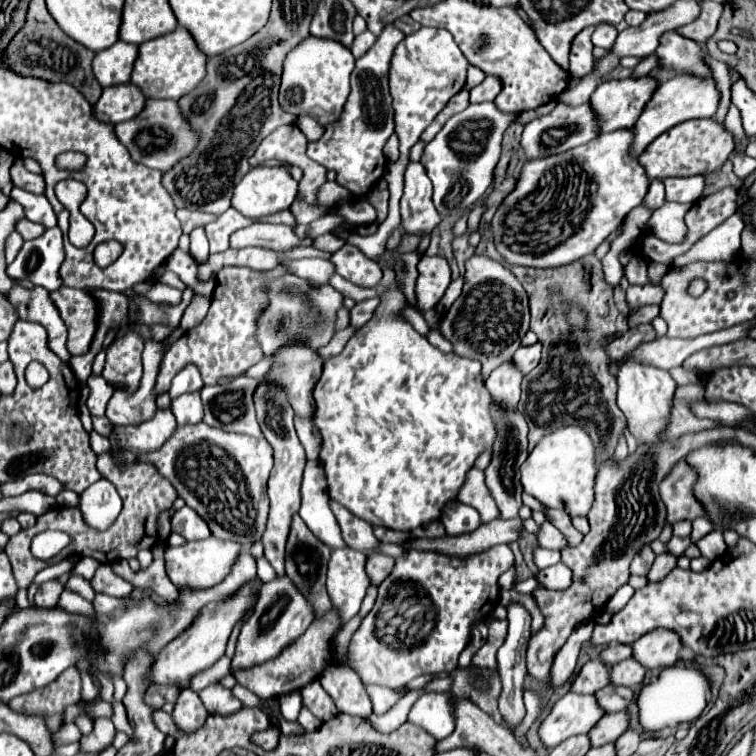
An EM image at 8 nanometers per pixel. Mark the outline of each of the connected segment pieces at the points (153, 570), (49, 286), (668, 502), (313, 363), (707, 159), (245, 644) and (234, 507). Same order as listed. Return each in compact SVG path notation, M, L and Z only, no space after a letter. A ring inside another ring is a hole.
M155 545L151 551L153 551L153 563L151 563L145 571L133 573L133 571L129 569L129 565L125 565L125 561L115 561L115 563L111 563L111 569L113 569L119 577L123 577L123 579L127 579L129 583L133 583L135 587L143 587L143 589L151 587L161 599L165 599L165 601L171 603L171 605L177 605L179 593L177 593L175 585L173 585L173 583L167 579L167 575L165 575L165 561L163 561L165 545Z
M47 229L41 237L25 241L15 261L7 267L13 279L27 279L33 285L41 285L47 291L61 287L59 267L63 263L63 243L61 229Z
M677 461L675 469L663 479L661 483L661 499L667 507L667 519L669 523L677 521L693 521L697 517L703 517L703 507L693 495L695 485L695 473L687 467L687 463Z
M301 343L281 349L275 357L275 367L265 375L267 381L287 387L289 401L297 415L309 417L315 411L313 387L321 377L319 355Z
M697 119L683 121L667 131L667 135L659 135L659 139L651 141L647 151L639 155L639 163L643 163L649 179L667 179L667 177L693 177L693 175L709 175L719 169L735 151L735 139L715 119Z
M287 575L275 577L273 581L265 583L261 587L261 595L253 609L253 615L241 627L237 639L237 651L231 663L233 669L249 669L253 665L277 657L283 647L291 645L299 635L307 631L313 619L315 619L315 611L311 611L311 603L307 603L307 599L299 595L299 589L291 585L291 579L287 579Z
M207 423L177 427L171 439L163 443L157 451L139 455L141 463L151 463L165 479L173 483L179 497L209 525L211 533L219 539L235 541L243 547L243 551L249 551L251 543L261 541L261 535L265 531L267 515L269 515L269 499L267 499L267 479L269 471L273 467L273 451L271 445L265 439L255 439L239 433L227 433L219 431L215 427L209 427Z

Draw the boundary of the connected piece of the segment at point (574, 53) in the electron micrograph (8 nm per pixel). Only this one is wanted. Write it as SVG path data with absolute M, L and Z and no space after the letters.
M587 27L583 29L573 45L571 45L571 75L573 77L583 77L591 71L593 67L593 43L591 43L591 33L593 33L593 27Z

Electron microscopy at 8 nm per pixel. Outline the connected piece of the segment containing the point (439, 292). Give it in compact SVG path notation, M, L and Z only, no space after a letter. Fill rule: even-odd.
M427 255L419 259L417 269L419 269L415 289L417 307L433 309L451 283L451 269L443 257L427 257Z

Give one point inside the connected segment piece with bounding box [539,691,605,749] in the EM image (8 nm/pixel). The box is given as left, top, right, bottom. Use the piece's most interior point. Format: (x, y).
(573, 714)

